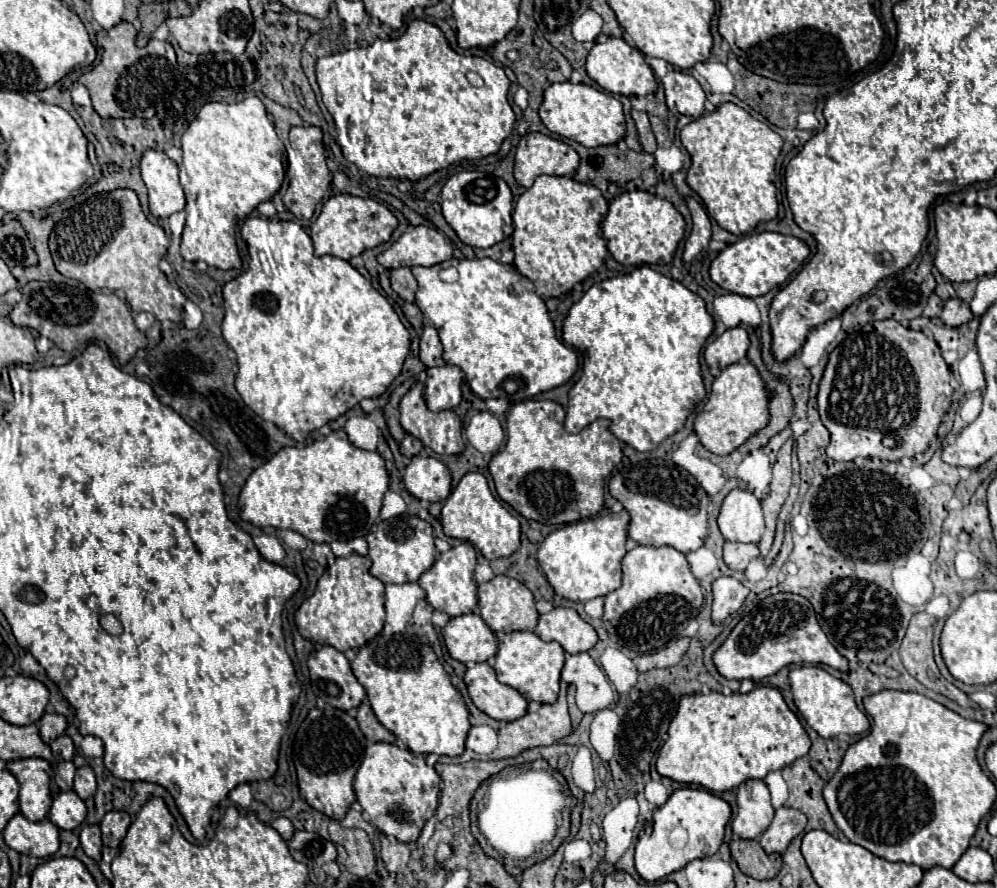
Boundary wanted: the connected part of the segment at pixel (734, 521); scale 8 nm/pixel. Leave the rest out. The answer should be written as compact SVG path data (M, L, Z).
M734 489L722 503L718 527L726 541L758 543L764 533L760 501L752 491Z

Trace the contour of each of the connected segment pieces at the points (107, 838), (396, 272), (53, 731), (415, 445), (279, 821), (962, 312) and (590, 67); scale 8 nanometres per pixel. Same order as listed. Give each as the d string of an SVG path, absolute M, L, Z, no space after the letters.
M110 811L104 815L100 829L102 829L102 843L110 849L120 847L126 829L130 825L130 815L126 811Z
M398 267L390 271L390 281L392 289L408 303L414 303L414 293L416 293L416 279L410 273L408 267Z
M46 713L40 719L40 737L44 739L44 743L52 743L58 735L64 733L66 729L66 717L58 715L58 713Z
M406 435L404 441L400 443L400 453L402 453L404 457L414 457L414 455L418 455L422 449L424 449L424 445L422 445L416 437L412 437L412 435Z
M276 817L276 819L272 821L272 827L282 835L284 841L292 839L292 835L294 835L294 827L292 827L292 823L290 823L286 817Z
M952 297L952 299L946 299L944 307L942 307L942 313L940 313L940 319L948 325L948 327L958 327L958 325L964 325L972 319L972 311L970 307L958 299L958 297Z
M608 37L594 43L588 59L586 59L586 73L590 79L594 79L604 91L618 93L618 95L638 95L646 97L650 93L656 93L658 81L652 71L652 67L646 63L646 57L636 47L630 47L622 37Z

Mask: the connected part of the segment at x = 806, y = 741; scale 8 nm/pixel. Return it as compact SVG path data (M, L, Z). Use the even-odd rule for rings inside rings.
M754 687L750 693L716 693L710 691L708 695L684 695L680 699L678 713L670 721L668 729L670 737L658 753L656 769L660 775L670 777L680 783L694 783L702 785L708 791L722 793L728 789L738 787L748 779L764 779L770 771L782 769L790 765L794 759L802 757L810 749L810 737L802 727L796 713L790 711L786 701L782 699L776 687Z

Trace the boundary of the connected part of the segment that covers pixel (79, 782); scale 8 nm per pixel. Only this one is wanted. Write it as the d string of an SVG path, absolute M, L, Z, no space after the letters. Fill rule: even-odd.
M88 765L78 767L76 777L74 777L74 791L80 795L80 799L88 799L88 797L94 795L94 791L96 791L96 777L94 777L92 767L88 767Z

